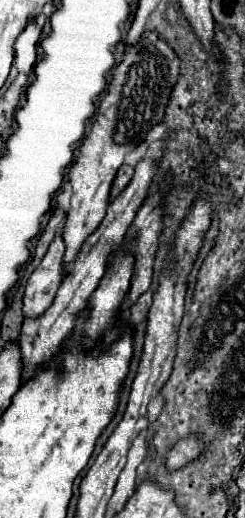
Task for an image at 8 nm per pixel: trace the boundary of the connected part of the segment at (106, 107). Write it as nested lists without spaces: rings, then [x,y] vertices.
[[[156,34],[142,36],[142,40],[124,56],[122,64],[116,66],[114,78],[108,86],[108,94],[102,98],[96,112],[92,130],[80,146],[80,152],[70,168],[72,198],[62,230],[62,240],[66,246],[64,272],[70,270],[70,264],[74,256],[78,256],[82,244],[86,242],[86,236],[90,236],[90,232],[94,232],[104,220],[110,202],[108,192],[118,168],[124,162],[124,156],[134,150],[146,138],[146,134],[164,118],[164,110],[172,86],[178,80],[178,74],[180,60],[164,40],[158,40]]]

